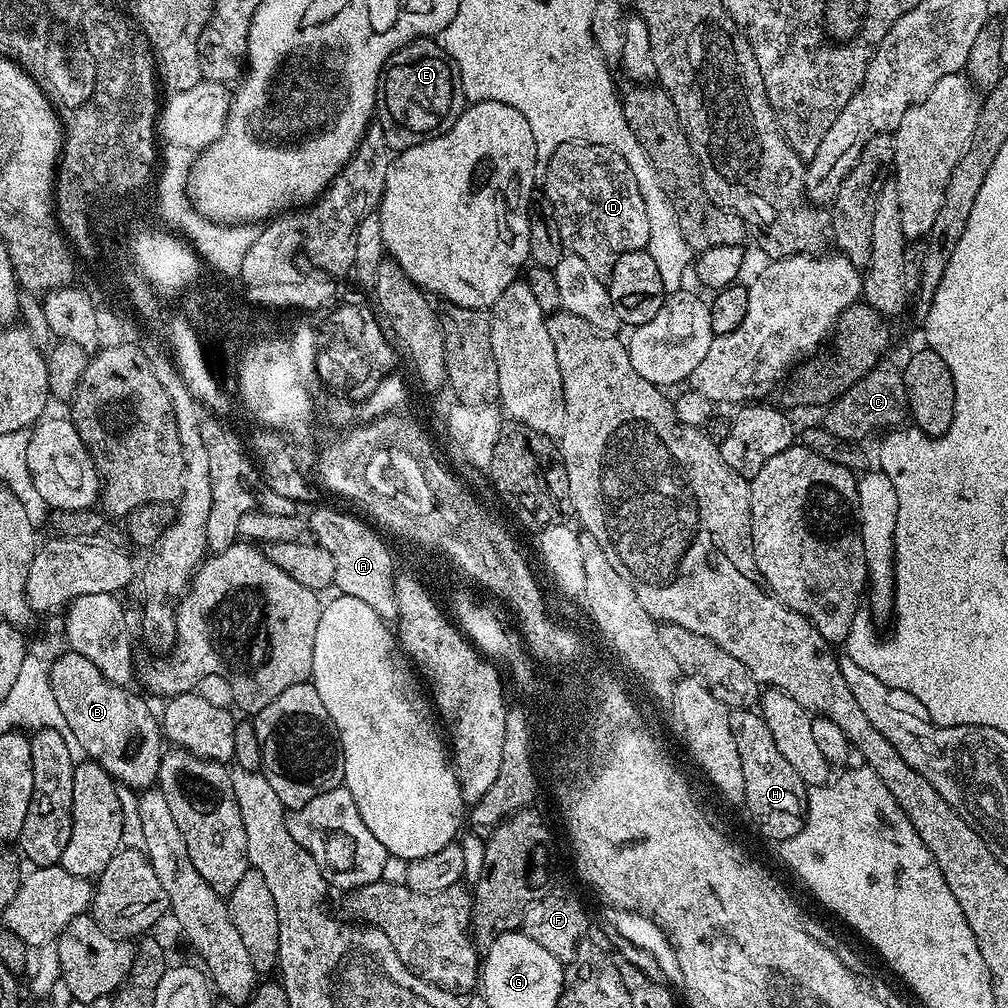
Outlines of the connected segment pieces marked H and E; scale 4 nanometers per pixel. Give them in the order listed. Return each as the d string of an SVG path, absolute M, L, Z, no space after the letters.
M735 709L730 718L730 730L734 730L734 742L742 757L742 774L746 777L743 807L748 807L762 835L775 842L794 838L794 834L802 830L804 818L808 815L809 785L804 784L802 778L798 778L798 770L786 762L782 750L778 750L778 742L774 742L774 734L770 734L770 726L766 726L759 711Z
M417 38L402 46L384 64L380 86L376 90L375 119L386 134L393 153L418 146L431 136L448 132L466 107L464 91L456 64L446 50L432 38Z

